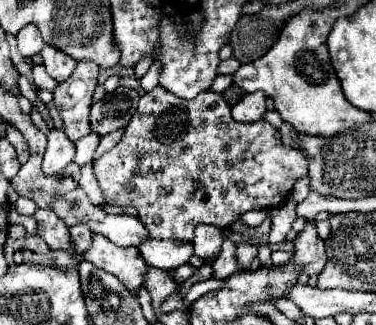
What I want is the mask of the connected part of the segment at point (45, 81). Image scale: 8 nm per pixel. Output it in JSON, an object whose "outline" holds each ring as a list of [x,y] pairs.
{"outline":[[[38,64],[38,66],[32,68],[32,78],[34,78],[34,86],[38,90],[50,90],[52,92],[58,86],[58,82],[46,74],[44,64]]]}

